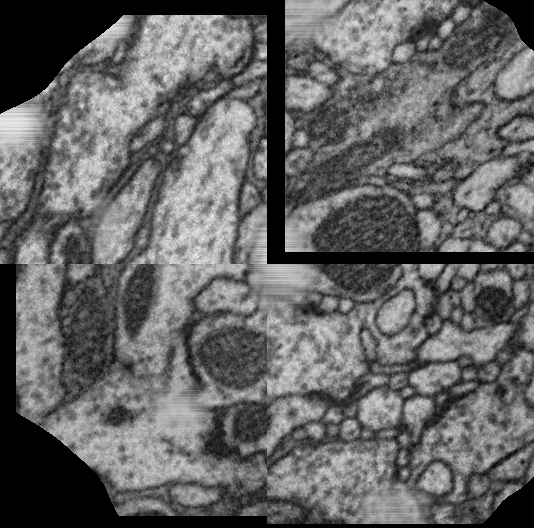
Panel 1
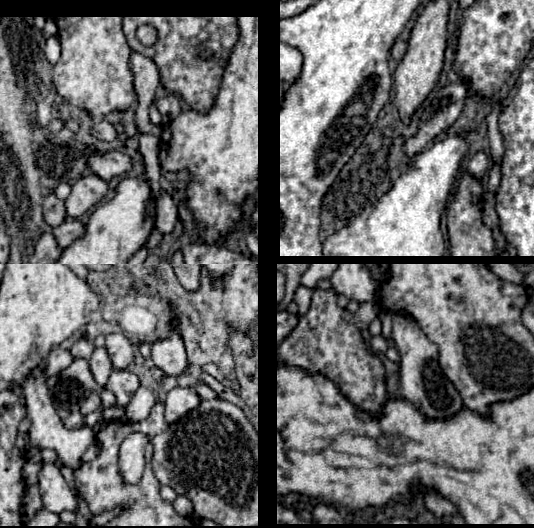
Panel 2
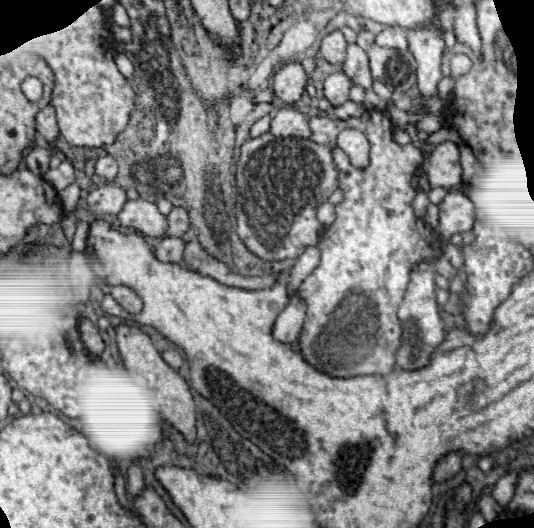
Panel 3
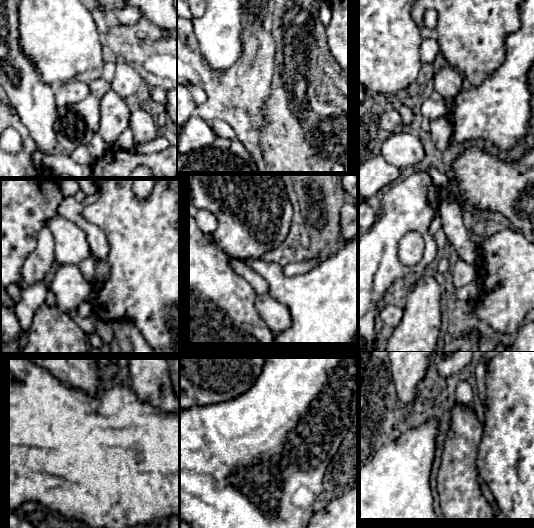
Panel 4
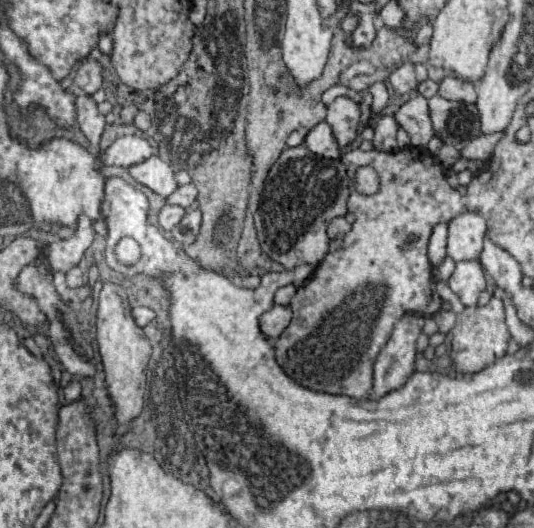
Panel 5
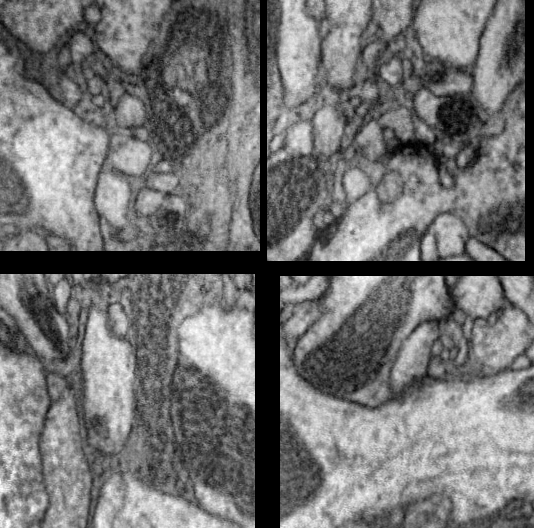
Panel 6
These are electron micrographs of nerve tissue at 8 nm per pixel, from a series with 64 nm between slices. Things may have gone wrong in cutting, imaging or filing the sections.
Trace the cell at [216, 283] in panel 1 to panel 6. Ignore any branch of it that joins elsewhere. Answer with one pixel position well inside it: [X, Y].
[305, 314]

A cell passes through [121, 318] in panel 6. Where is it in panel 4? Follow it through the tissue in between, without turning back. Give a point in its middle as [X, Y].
[392, 314]

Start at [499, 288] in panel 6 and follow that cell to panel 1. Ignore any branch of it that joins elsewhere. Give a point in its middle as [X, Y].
[381, 407]

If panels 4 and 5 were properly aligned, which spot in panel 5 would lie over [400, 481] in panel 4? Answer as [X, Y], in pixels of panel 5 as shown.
[138, 492]

